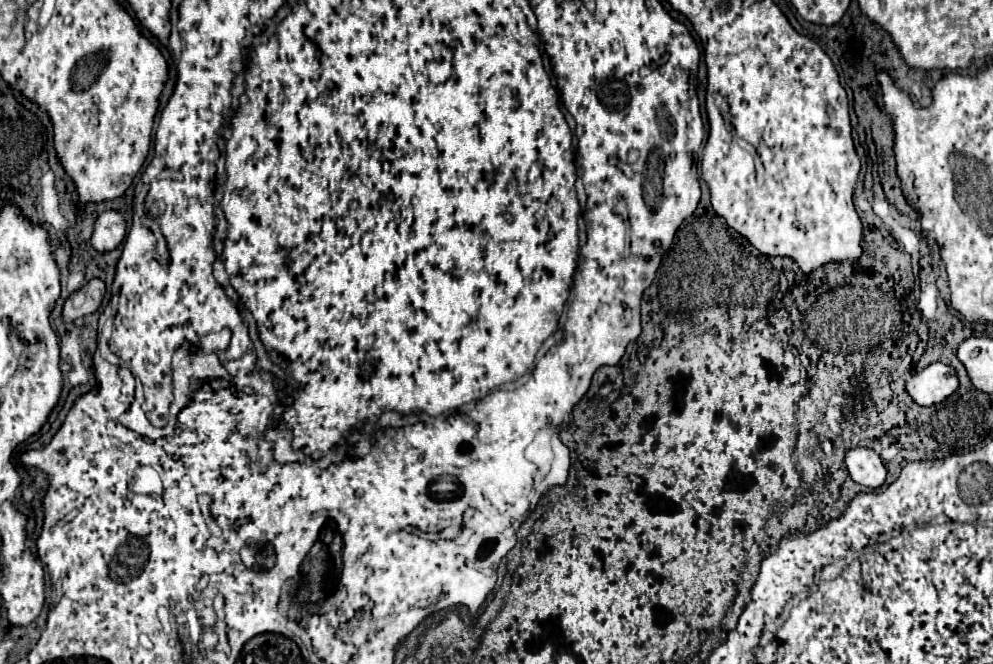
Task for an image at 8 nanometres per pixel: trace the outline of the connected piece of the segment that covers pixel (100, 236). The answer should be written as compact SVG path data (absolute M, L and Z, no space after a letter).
M106 211L98 217L96 229L92 235L92 245L96 251L112 251L116 249L126 235L126 221L118 211Z

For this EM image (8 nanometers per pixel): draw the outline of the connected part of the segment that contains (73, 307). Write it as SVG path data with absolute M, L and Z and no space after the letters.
M92 279L90 283L86 283L82 289L74 291L66 303L64 303L64 321L74 321L74 319L80 319L84 315L90 315L90 313L96 313L102 299L104 299L104 281L100 279Z

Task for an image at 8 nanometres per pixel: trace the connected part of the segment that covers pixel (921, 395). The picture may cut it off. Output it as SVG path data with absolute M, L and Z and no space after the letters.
M930 363L922 371L916 371L906 381L906 393L918 405L942 403L948 395L958 389L956 371L944 363Z

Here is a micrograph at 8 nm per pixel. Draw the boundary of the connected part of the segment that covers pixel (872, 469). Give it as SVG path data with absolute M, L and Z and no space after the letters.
M866 447L848 449L844 455L844 465L850 473L850 479L854 483L862 483L864 487L878 489L886 479L886 469L878 453L872 449L866 449Z

